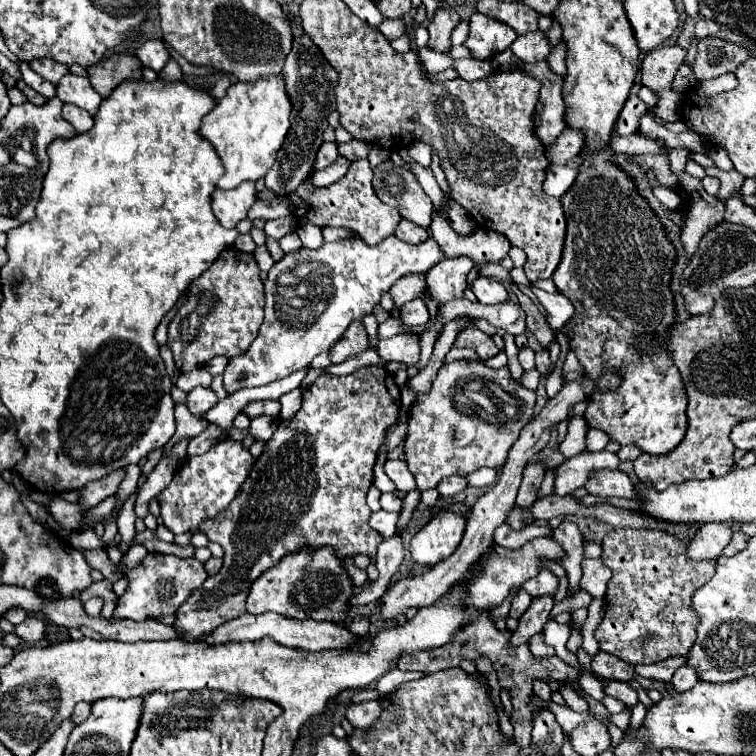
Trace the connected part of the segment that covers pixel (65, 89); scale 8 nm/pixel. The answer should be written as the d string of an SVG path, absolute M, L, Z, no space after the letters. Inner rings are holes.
M67 72L59 82L57 82L57 98L63 102L71 102L77 104L79 108L87 110L89 114L95 114L99 104L101 104L101 96L93 90L93 86L89 84L89 80L85 76L77 76L73 72Z

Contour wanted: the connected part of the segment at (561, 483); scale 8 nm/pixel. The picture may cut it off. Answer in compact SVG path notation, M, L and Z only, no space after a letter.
M581 452L573 458L567 458L563 464L555 468L555 488L553 494L557 496L569 496L577 488L583 488L587 482L587 474L591 470L611 468L615 470L619 466L619 458L613 452Z

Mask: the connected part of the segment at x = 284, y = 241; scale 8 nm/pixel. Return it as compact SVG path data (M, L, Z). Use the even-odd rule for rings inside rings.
M295 232L287 234L285 238L281 238L281 240L279 240L279 244L281 244L281 250L283 250L285 254L287 254L287 252L291 252L291 250L299 250L299 248L301 248L299 236L297 236Z

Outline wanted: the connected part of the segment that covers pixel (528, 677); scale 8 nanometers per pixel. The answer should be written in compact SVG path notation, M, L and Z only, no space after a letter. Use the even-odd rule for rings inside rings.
M481 614L479 620L475 622L469 622L455 638L453 642L441 646L441 648L433 648L433 650L423 650L423 652L417 652L417 654L405 654L399 658L397 662L397 668L399 670L405 670L405 672L423 672L423 674L433 674L433 672L439 672L439 670L445 670L445 668L453 668L453 666L459 666L459 662L463 658L467 660L477 660L481 656L487 656L495 670L497 670L497 676L499 676L499 686L501 688L509 688L511 690L511 704L513 704L513 716L511 716L511 724L515 728L515 742L519 742L521 748L525 748L529 742L531 742L532 732L532 720L534 717L536 707L530 703L531 698L531 680L535 678L541 678L541 680L557 680L561 684L579 684L579 676L581 672L577 668L571 668L567 666L565 662L561 662L557 656L553 658L535 658L531 656L527 644L523 646L509 646L509 636L511 632L501 632L495 628L495 624L491 622L489 614Z

